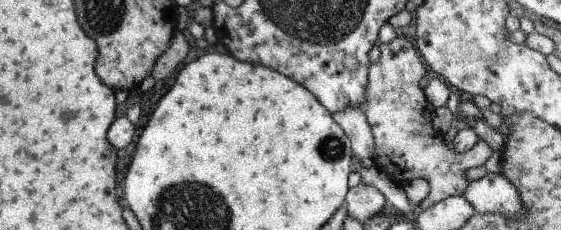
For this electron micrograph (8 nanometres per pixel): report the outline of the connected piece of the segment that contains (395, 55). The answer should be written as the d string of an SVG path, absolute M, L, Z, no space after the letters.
M398 33L388 44L377 45L379 59L369 65L364 101L360 102L360 109L369 125L375 157L382 172L401 188L413 179L427 181L428 194L418 204L422 210L426 210L448 196L461 195L468 185L464 172L471 167L483 167L492 150L480 138L462 153L446 148L441 134L432 129L430 118L433 107L417 83L425 74L425 68L411 40Z

